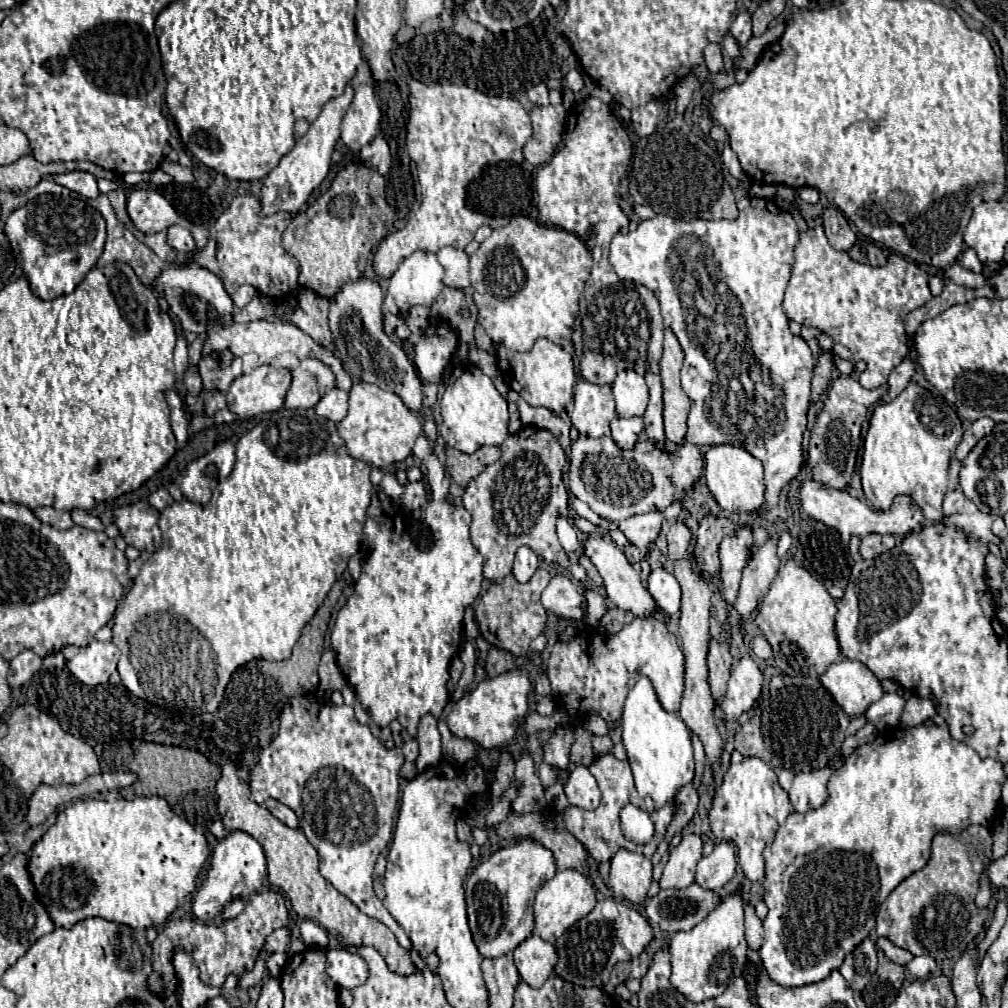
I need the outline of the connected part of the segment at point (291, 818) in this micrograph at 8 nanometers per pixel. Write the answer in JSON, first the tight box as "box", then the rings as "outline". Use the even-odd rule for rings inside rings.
{"box":[264,798,298,828],"outline":[[[268,798],[266,802],[264,802],[264,806],[280,820],[280,822],[284,822],[286,826],[290,826],[290,828],[298,828],[298,818],[296,818],[296,814],[288,808],[288,806],[284,806],[284,804],[280,804],[278,800],[274,800],[274,798]]]}

